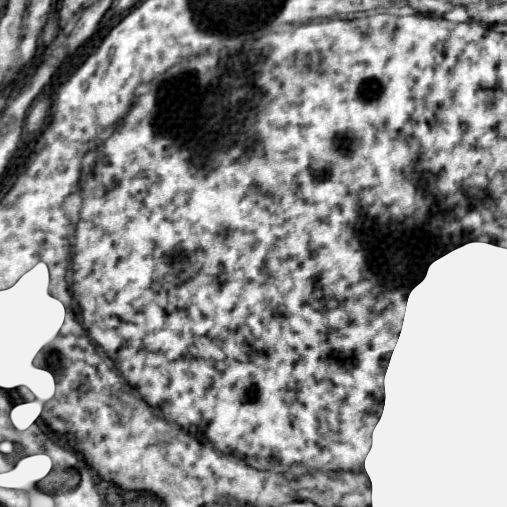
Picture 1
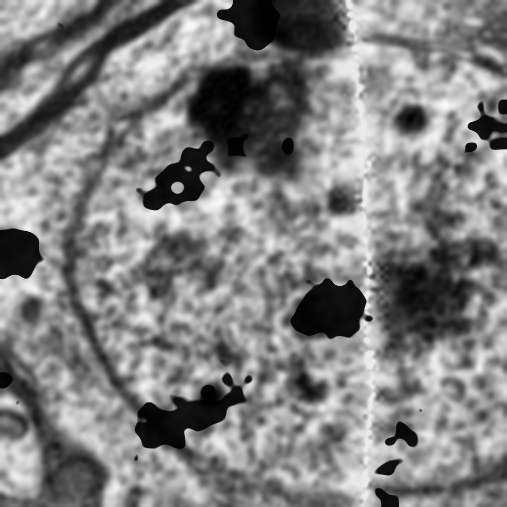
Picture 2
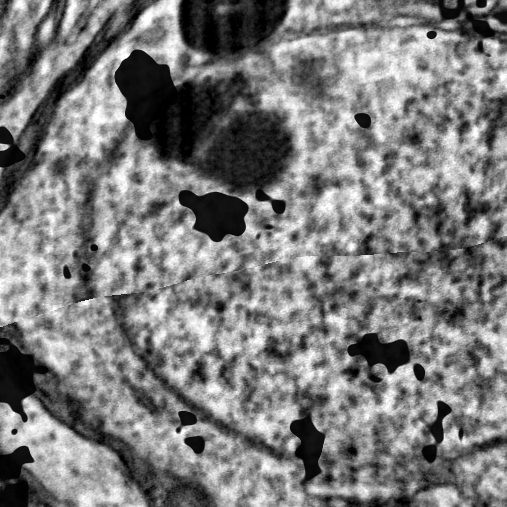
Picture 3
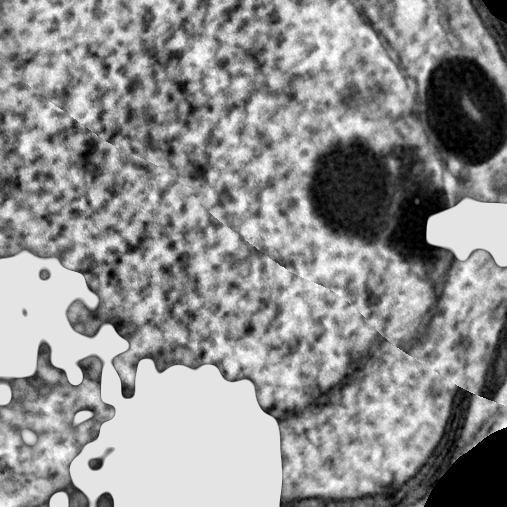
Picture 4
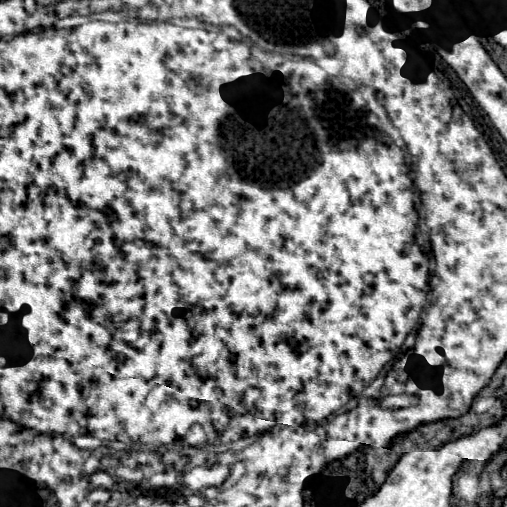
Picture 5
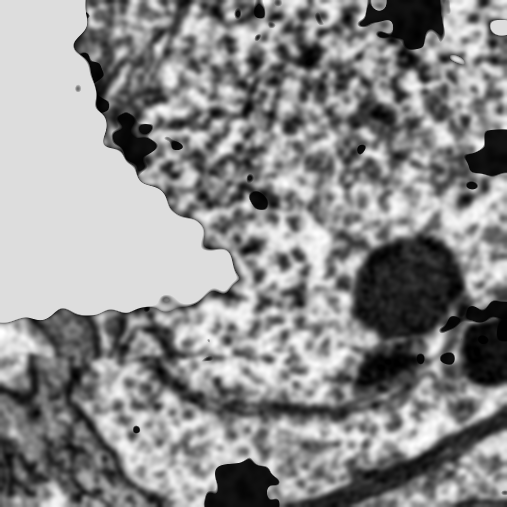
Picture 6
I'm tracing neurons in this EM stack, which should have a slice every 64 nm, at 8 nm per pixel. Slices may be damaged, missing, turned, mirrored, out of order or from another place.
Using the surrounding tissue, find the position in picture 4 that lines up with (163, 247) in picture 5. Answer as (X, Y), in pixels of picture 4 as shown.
(204, 178)

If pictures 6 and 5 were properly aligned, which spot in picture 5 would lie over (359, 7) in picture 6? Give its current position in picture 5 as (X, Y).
(14, 265)

